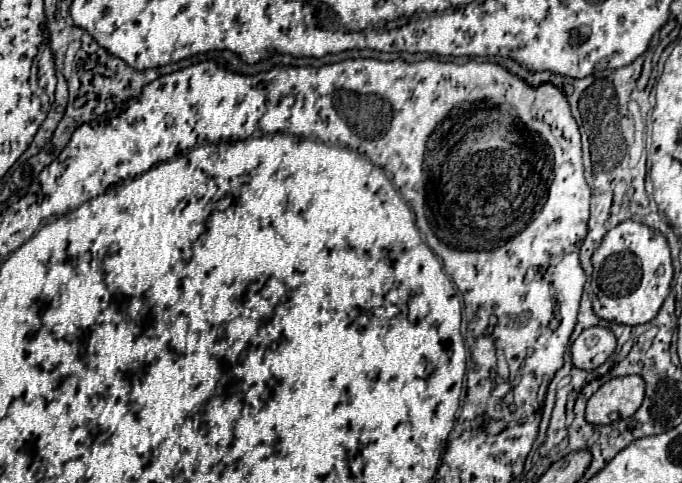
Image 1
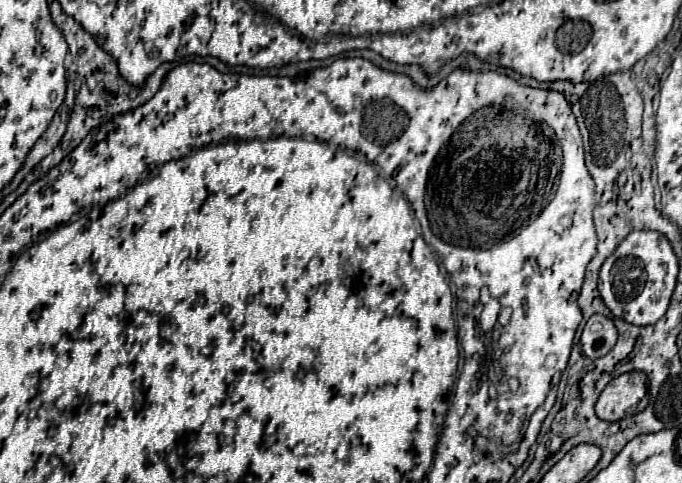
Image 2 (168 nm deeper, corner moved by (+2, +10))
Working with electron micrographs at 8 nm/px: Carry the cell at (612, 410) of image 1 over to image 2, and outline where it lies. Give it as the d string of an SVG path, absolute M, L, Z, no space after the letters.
M628 371L614 377L596 401L596 415L604 421L620 421L622 417L632 417L640 413L646 399L646 375L642 371Z

